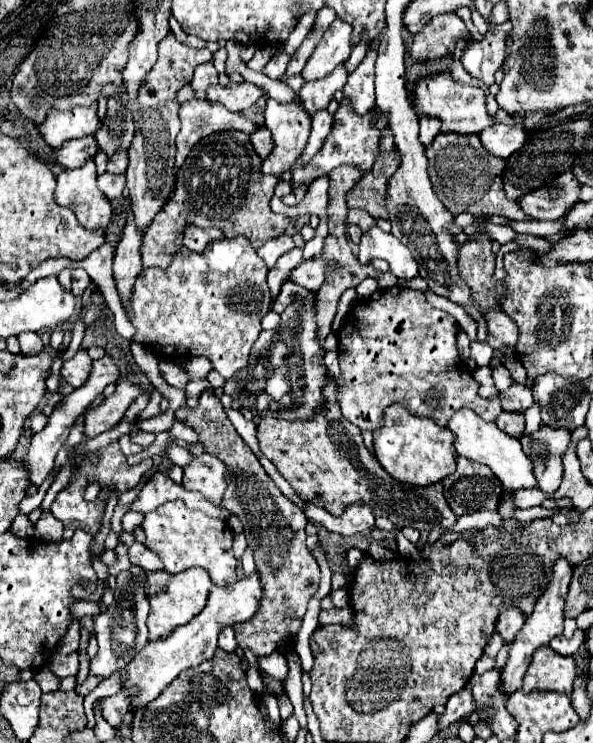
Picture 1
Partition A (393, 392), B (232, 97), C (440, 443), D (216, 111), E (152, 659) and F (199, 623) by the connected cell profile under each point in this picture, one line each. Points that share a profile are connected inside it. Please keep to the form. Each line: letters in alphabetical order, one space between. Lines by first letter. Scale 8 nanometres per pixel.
A
B
C
D
E F

